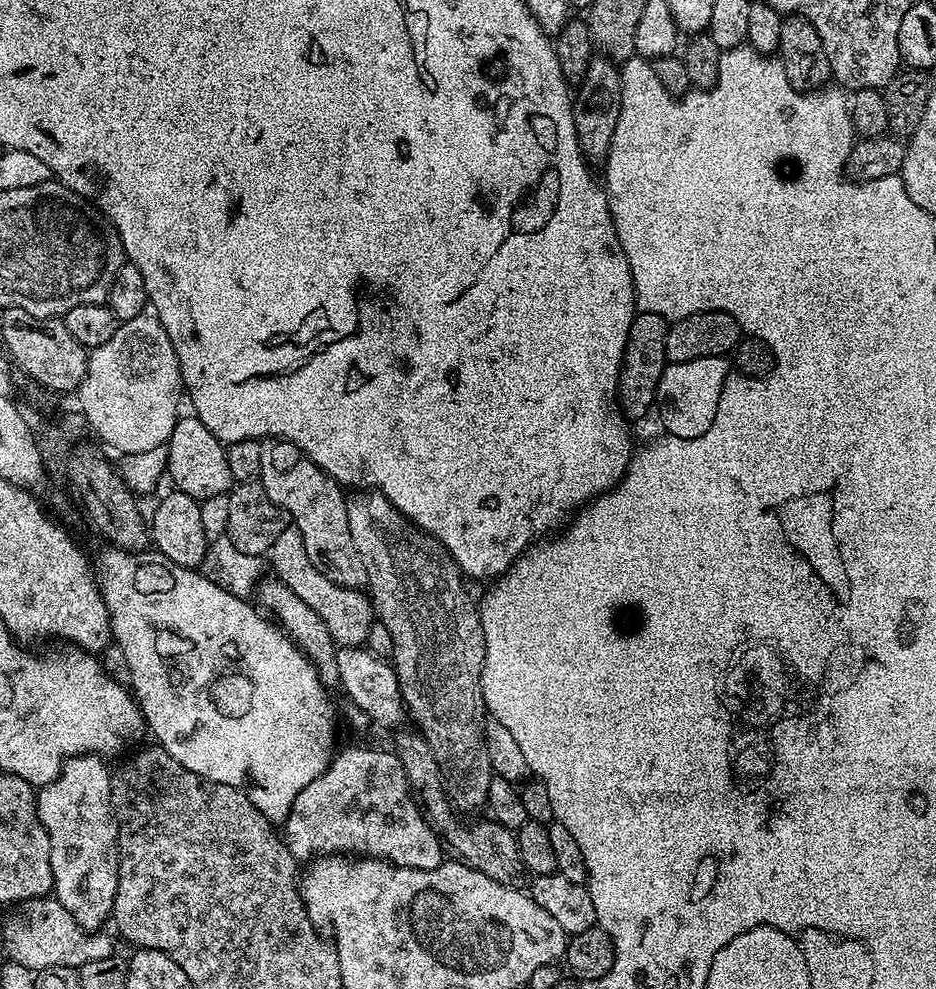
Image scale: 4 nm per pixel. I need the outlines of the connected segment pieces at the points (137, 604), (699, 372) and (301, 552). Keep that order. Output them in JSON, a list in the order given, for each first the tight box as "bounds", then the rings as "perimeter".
[{"bounds":[94,546,338,826],"perimeter":[[[111,546],[105,547],[105,552],[100,557],[95,557],[94,571],[96,574],[96,582],[100,586],[100,593],[106,604],[108,611],[108,621],[112,627],[112,640],[115,647],[122,650],[122,654],[126,654],[126,666],[130,666],[130,678],[132,683],[130,685],[131,691],[136,697],[136,703],[140,706],[140,712],[144,715],[144,723],[149,733],[153,732],[156,735],[155,743],[166,749],[169,754],[178,762],[182,762],[182,766],[186,766],[186,770],[190,770],[194,774],[198,774],[203,780],[210,782],[218,782],[226,786],[234,786],[238,790],[242,790],[246,794],[246,798],[250,798],[250,802],[254,802],[254,806],[258,806],[258,810],[263,816],[273,824],[273,826],[283,825],[285,818],[290,814],[290,810],[294,806],[294,798],[298,798],[298,794],[302,794],[302,790],[306,790],[306,786],[310,786],[310,782],[314,782],[314,778],[318,778],[318,774],[322,774],[327,768],[329,762],[334,755],[336,744],[336,716],[338,720],[338,712],[332,709],[332,700],[329,689],[324,687],[324,683],[320,681],[320,675],[316,673],[316,668],[304,655],[302,649],[297,648],[294,641],[292,641],[283,628],[279,624],[273,622],[255,603],[249,602],[245,597],[235,596],[230,594],[230,590],[226,590],[222,586],[218,586],[211,578],[205,576],[203,572],[194,568],[183,568],[177,564],[169,564],[165,562],[165,558],[161,552],[155,550],[145,550],[142,552],[126,552],[121,548],[113,548]]]},{"bounds":[655,356,730,438],"perimeter":[[[724,356],[690,358],[690,362],[665,363],[664,373],[658,382],[655,407],[660,408],[663,431],[678,438],[698,438],[710,430],[712,424],[694,424],[694,412],[718,414],[718,398],[722,398],[722,386],[728,381],[730,364]]]},{"bounds":[266,526,374,648],"perimeter":[[[289,526],[278,534],[274,546],[266,554],[271,575],[286,585],[322,622],[326,622],[326,630],[330,630],[330,638],[340,648],[359,648],[367,645],[370,626],[374,623],[372,601],[361,589],[338,586],[338,582],[330,582],[314,562],[310,562],[310,554],[306,554],[306,542],[302,542],[302,534],[294,526]]]}]

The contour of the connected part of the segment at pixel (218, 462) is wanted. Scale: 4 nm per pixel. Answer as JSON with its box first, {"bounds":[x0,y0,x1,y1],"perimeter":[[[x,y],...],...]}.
{"bounds":[166,415,234,501],"perimeter":[[[181,415],[176,421],[166,445],[168,450],[167,479],[173,480],[175,491],[185,492],[202,501],[206,498],[223,496],[232,491],[234,481],[230,474],[230,466],[226,466],[225,445],[221,444],[195,415]]]}

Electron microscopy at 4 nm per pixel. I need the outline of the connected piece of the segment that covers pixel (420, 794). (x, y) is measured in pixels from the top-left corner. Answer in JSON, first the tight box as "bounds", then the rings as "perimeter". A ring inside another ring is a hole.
{"bounds":[394,731,526,885],"perimeter":[[[419,731],[395,733],[396,745],[394,751],[400,760],[401,766],[408,779],[408,785],[412,787],[412,794],[416,797],[417,804],[422,806],[422,811],[429,824],[436,829],[442,837],[443,843],[449,849],[457,852],[459,859],[470,865],[474,870],[486,874],[486,878],[494,878],[499,884],[515,885],[520,875],[525,875],[526,869],[520,851],[516,845],[516,832],[511,828],[503,828],[491,818],[476,820],[473,824],[463,824],[461,817],[454,811],[446,789],[439,773],[440,767],[430,750],[430,746],[424,741]]]}

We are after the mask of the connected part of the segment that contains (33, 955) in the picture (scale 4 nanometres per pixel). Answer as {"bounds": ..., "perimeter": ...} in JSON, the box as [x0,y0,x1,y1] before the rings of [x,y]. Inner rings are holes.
{"bounds":[4,898,114,973],"perimeter":[[[55,898],[31,901],[28,916],[8,916],[4,920],[4,952],[11,963],[26,966],[33,973],[43,968],[66,966],[79,970],[86,962],[110,958],[114,954],[112,940],[104,930],[83,928]]]}

